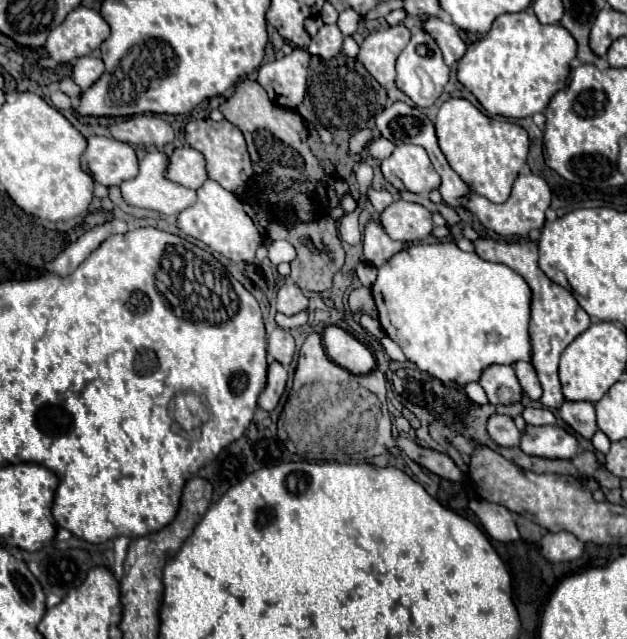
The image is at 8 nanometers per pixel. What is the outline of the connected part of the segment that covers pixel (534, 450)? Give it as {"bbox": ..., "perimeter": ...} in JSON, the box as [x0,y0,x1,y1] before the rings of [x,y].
{"bbox":[522,425,578,459],"perimeter":[[[558,425],[548,427],[526,427],[522,433],[522,451],[546,459],[572,459],[578,451],[578,441],[572,433]]]}

